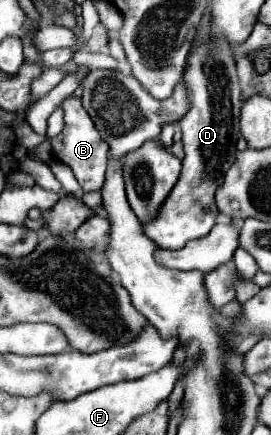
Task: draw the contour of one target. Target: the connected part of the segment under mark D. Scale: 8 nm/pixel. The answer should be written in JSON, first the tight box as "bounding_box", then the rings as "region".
{"bounding_box":[144,41,240,249],"region":[[[204,41],[190,53],[190,67],[184,73],[184,81],[190,89],[190,111],[180,121],[182,143],[186,157],[182,159],[182,175],[172,189],[170,197],[150,225],[144,225],[144,233],[156,241],[162,249],[182,249],[192,239],[202,239],[216,223],[218,207],[214,193],[224,183],[226,171],[236,161],[236,143],[240,137],[240,85],[236,75],[236,61],[232,47],[220,41]]]}

